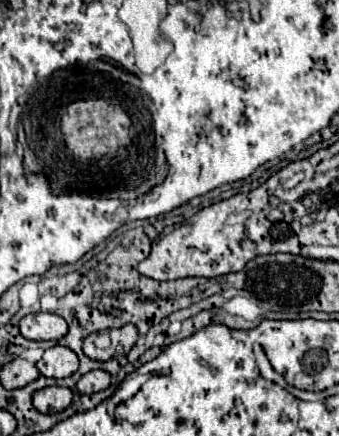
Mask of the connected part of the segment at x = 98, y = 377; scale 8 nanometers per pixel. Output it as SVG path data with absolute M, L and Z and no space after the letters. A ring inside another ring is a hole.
M90 371L80 377L76 389L82 395L88 395L88 393L96 393L96 391L106 389L108 385L110 385L110 375L106 371Z

